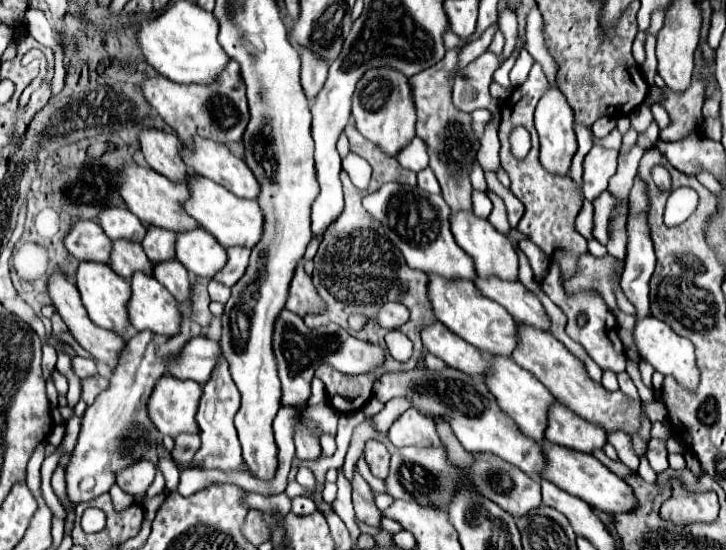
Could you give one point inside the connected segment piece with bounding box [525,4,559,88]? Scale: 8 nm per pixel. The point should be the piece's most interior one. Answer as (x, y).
(535, 44)

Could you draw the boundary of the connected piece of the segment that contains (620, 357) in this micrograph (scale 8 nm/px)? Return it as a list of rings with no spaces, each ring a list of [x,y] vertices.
[[[551,264],[549,274],[543,280],[541,288],[567,316],[567,334],[569,334],[569,338],[579,342],[585,348],[585,352],[593,358],[593,362],[597,362],[601,366],[601,370],[611,370],[615,374],[625,372],[627,358],[625,358],[625,352],[623,352],[623,344],[619,342],[619,336],[613,332],[613,328],[617,328],[617,324],[615,324],[613,314],[607,310],[607,306],[603,306],[603,300],[599,298],[599,294],[567,296],[565,290],[563,290],[563,284],[561,284],[559,268],[555,264]]]

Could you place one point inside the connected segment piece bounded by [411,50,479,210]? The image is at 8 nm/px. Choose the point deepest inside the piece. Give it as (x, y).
(452, 146)

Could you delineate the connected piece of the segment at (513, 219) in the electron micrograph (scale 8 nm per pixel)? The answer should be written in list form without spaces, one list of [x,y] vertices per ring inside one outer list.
[[[485,172],[485,176],[487,176],[487,186],[505,202],[505,206],[507,206],[507,216],[509,216],[509,224],[511,224],[511,228],[515,228],[517,222],[519,222],[521,216],[523,216],[523,204],[519,202],[519,198],[517,198],[509,188],[505,188],[505,186],[495,178],[495,172]]]

